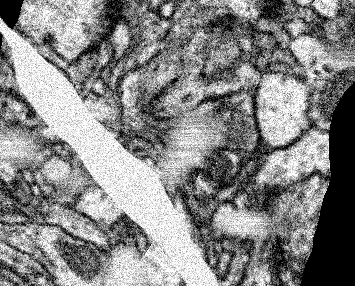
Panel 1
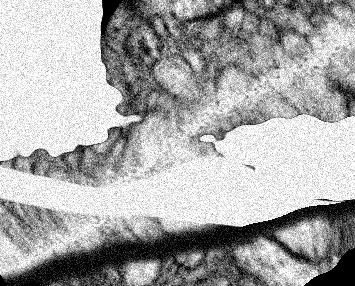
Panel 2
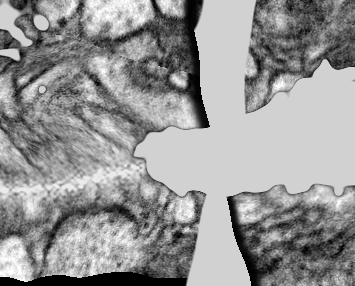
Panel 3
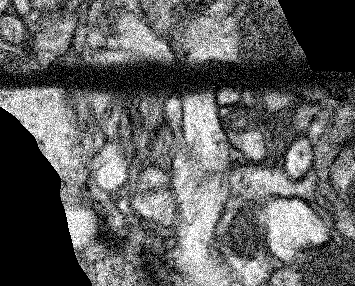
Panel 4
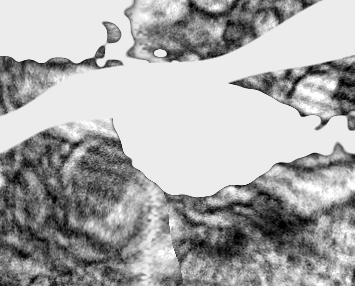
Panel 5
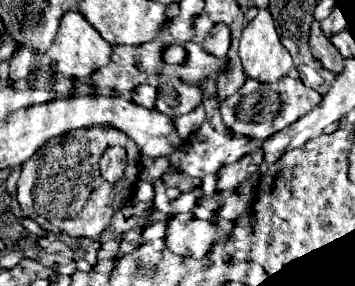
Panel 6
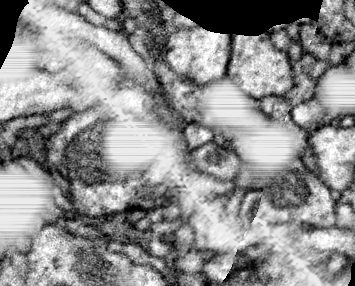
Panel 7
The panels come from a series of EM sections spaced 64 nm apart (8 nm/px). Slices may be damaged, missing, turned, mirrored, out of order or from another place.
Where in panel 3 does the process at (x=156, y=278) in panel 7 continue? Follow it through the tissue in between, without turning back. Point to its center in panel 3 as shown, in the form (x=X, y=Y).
(x=182, y=209)

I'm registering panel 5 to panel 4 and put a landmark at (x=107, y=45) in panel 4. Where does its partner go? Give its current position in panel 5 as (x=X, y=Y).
(x=67, y=150)

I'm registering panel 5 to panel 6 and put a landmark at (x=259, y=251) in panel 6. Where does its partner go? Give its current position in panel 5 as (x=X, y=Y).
(x=221, y=270)

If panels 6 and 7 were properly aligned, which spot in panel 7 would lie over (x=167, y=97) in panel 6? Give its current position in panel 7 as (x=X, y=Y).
(x=214, y=150)

